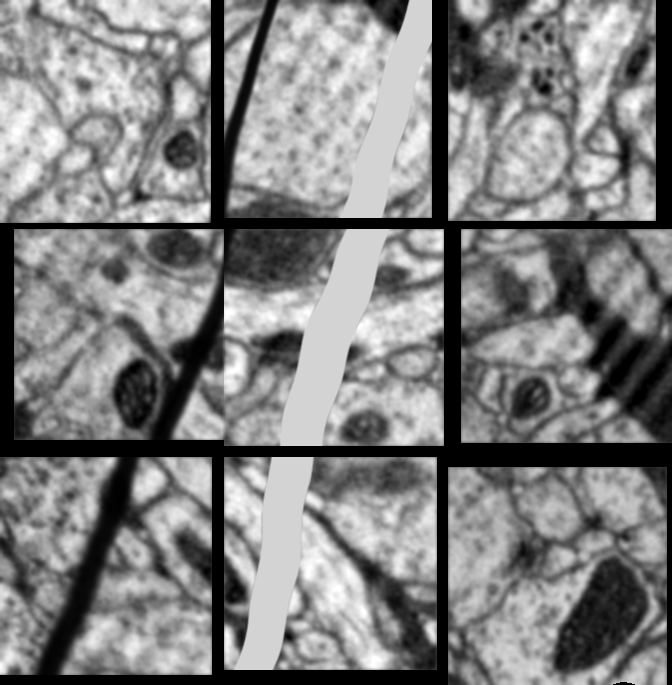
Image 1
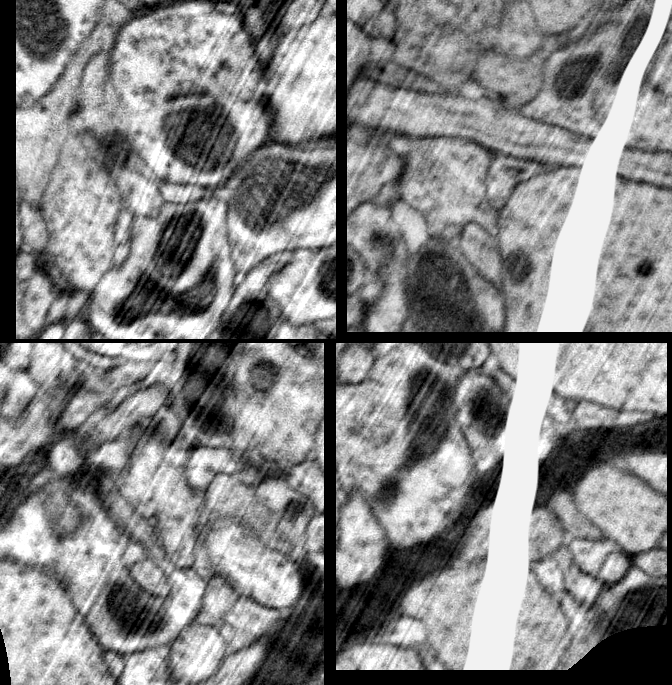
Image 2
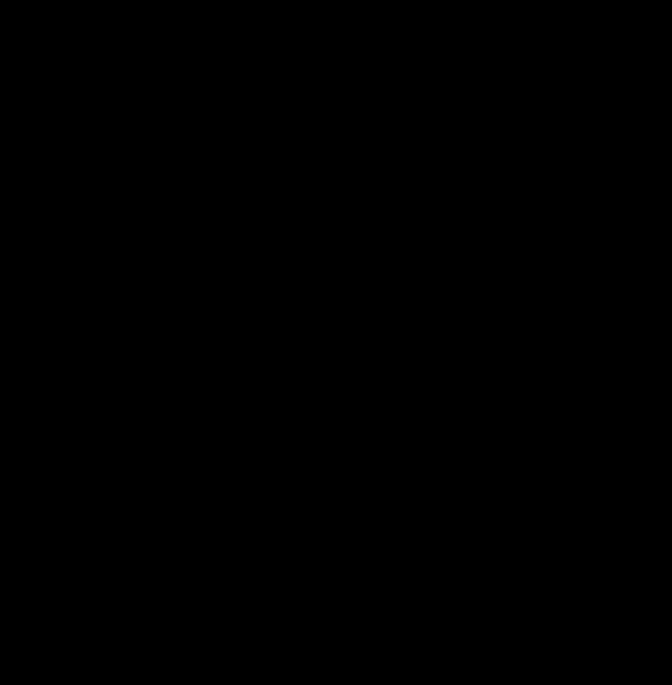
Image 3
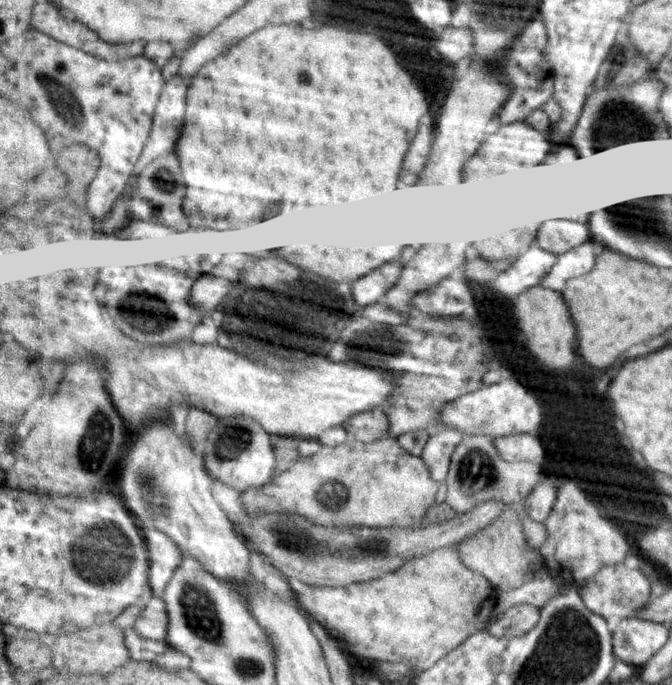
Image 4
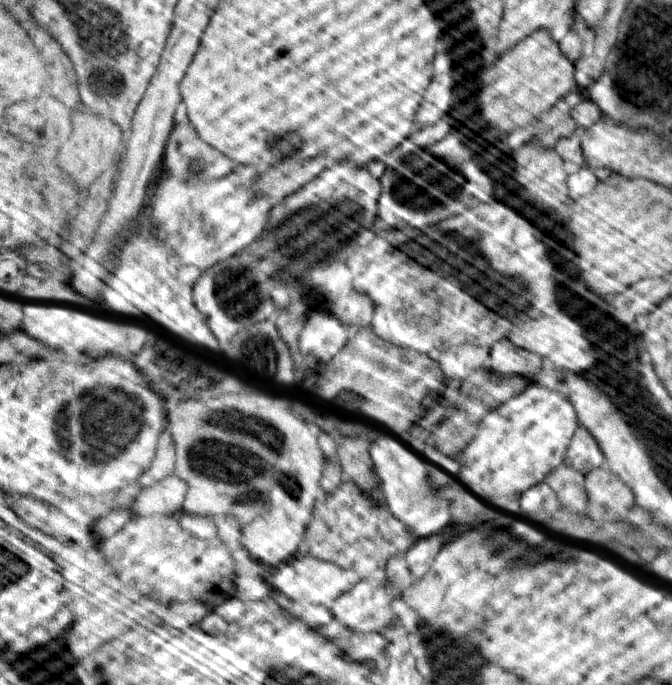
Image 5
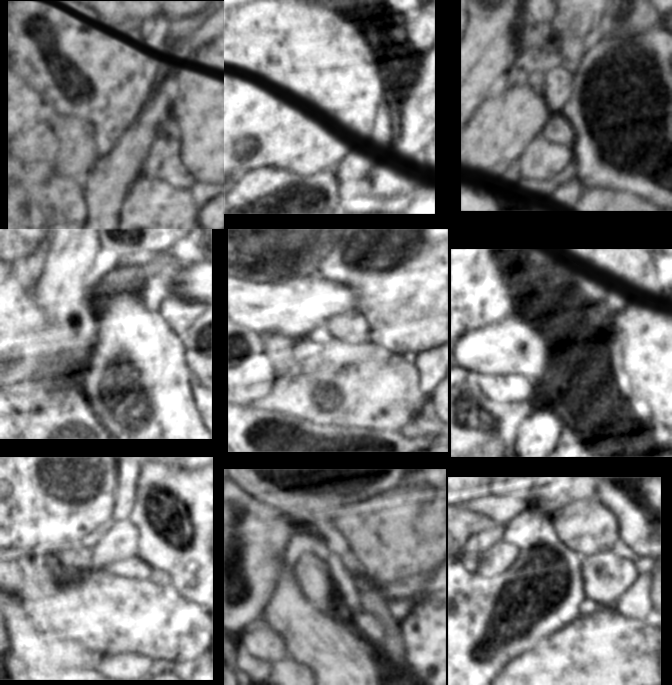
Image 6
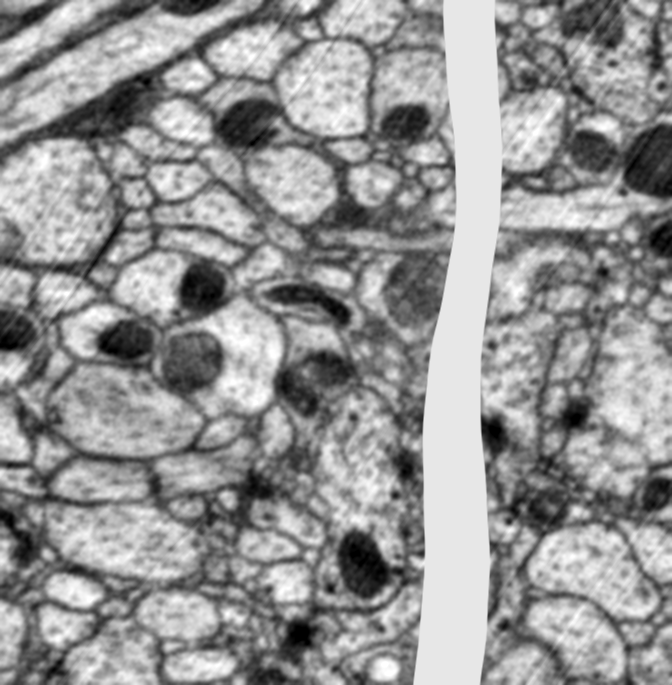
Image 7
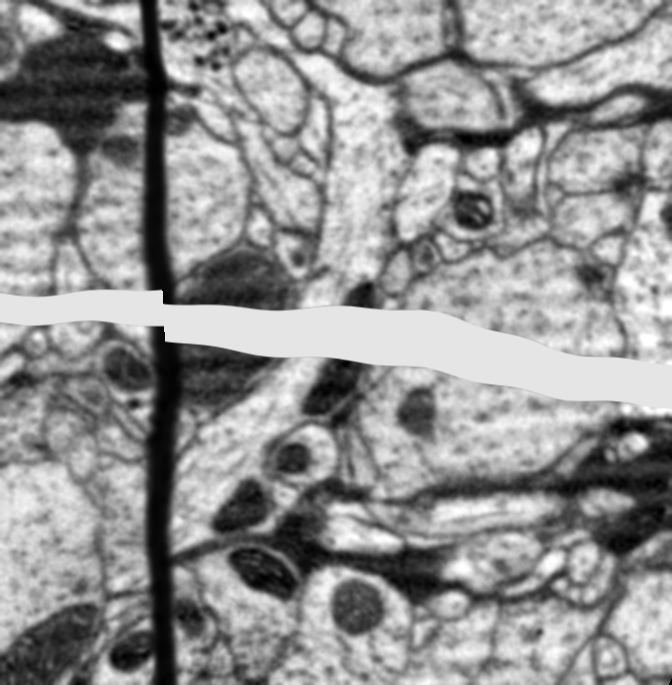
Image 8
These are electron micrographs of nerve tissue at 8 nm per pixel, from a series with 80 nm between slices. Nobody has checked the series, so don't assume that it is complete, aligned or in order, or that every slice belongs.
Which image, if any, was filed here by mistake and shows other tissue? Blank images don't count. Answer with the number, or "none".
7

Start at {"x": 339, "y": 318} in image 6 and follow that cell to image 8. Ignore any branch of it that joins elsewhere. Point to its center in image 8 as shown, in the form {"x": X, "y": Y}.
{"x": 398, "y": 274}

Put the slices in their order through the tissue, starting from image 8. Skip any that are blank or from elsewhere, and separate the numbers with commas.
8, 1, 4, 6, 2, 5

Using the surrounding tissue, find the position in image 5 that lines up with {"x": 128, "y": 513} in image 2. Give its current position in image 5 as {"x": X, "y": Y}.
{"x": 475, "y": 518}

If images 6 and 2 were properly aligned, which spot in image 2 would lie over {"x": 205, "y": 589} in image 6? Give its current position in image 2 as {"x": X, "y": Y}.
{"x": 109, "y": 289}

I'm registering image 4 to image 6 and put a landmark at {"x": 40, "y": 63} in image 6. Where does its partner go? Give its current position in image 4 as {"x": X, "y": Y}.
{"x": 42, "y": 104}

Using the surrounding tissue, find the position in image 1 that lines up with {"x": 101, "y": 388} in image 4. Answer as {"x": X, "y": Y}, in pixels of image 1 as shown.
{"x": 144, "y": 326}

